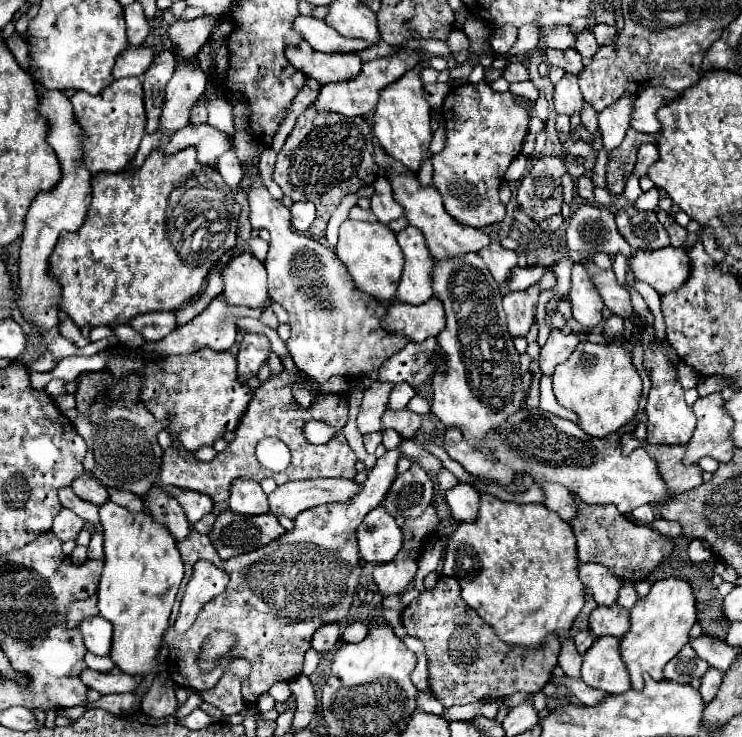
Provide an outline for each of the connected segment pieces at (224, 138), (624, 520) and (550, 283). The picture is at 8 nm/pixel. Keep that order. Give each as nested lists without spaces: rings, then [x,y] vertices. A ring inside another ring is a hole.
[[[186,125],[180,129],[170,143],[166,145],[166,153],[176,153],[186,147],[196,147],[198,149],[198,161],[202,165],[214,165],[218,157],[230,149],[228,135],[218,131],[212,125]]]
[[[574,497],[574,501],[578,505],[578,517],[574,517],[570,527],[578,539],[580,563],[600,563],[624,581],[642,581],[674,551],[674,543],[668,537],[648,525],[632,523],[628,517],[620,515],[614,505],[586,505],[584,501],[578,501],[578,497]]]
[[[546,271],[542,281],[536,283],[534,287],[528,287],[524,291],[512,291],[508,295],[504,295],[502,303],[504,303],[504,311],[508,317],[508,331],[512,337],[526,337],[526,333],[530,331],[530,327],[536,321],[536,303],[538,303],[538,295],[544,287],[554,287],[556,285],[556,277],[554,273]]]

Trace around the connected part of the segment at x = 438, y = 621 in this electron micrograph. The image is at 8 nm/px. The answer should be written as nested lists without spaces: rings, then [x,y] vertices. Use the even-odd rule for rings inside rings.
[[[442,575],[434,589],[424,589],[418,599],[404,607],[402,623],[406,625],[408,635],[416,635],[424,643],[428,657],[428,685],[444,707],[484,699],[504,699],[512,693],[534,695],[552,679],[552,671],[558,663],[560,641],[556,637],[548,637],[546,645],[538,651],[510,647],[498,641],[494,629],[486,625],[476,611],[466,607],[454,577]]]

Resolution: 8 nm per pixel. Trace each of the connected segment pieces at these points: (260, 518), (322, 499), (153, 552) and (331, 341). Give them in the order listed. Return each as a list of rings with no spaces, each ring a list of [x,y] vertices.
[[[224,509],[216,515],[208,537],[216,547],[218,555],[222,559],[230,559],[234,555],[254,551],[284,533],[286,529],[276,521],[272,513],[246,517]]]
[[[308,479],[308,481],[290,481],[276,487],[270,495],[270,511],[274,515],[286,515],[294,519],[304,509],[312,509],[324,503],[344,503],[356,491],[360,483],[350,479]]]
[[[112,501],[100,507],[100,523],[104,531],[104,571],[98,583],[98,609],[114,625],[110,659],[134,675],[164,671],[156,657],[178,585],[184,577],[184,563],[176,539],[148,511],[130,513]]]
[[[242,97],[236,99],[236,103],[232,105],[232,113],[234,113],[234,147],[236,147],[236,157],[240,161],[240,167],[244,171],[246,177],[252,179],[250,183],[250,193],[248,193],[248,201],[250,201],[250,223],[254,229],[266,229],[270,233],[270,251],[264,259],[266,271],[268,271],[268,289],[270,289],[270,297],[272,301],[280,303],[288,317],[290,317],[290,329],[292,335],[288,339],[288,349],[290,355],[296,363],[296,367],[308,377],[314,379],[316,383],[326,383],[330,381],[334,375],[340,375],[348,381],[356,381],[366,377],[370,371],[376,371],[388,357],[392,357],[394,353],[398,353],[400,349],[404,349],[404,345],[408,343],[408,339],[402,333],[390,333],[382,329],[382,317],[386,315],[388,307],[376,299],[372,299],[370,295],[358,291],[354,287],[354,283],[350,281],[350,275],[346,273],[346,267],[342,265],[342,261],[338,261],[338,255],[322,245],[318,239],[294,233],[290,229],[290,209],[284,207],[278,199],[274,199],[268,189],[262,183],[260,171],[252,173],[250,165],[258,153],[258,143],[254,141],[252,133],[248,131],[246,125],[246,117],[248,117],[248,105],[246,101],[242,101]]]

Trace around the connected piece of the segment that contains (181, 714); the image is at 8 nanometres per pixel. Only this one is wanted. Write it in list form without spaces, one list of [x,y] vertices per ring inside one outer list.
[[[190,693],[188,699],[186,699],[178,709],[176,709],[176,719],[184,719],[184,717],[190,715],[190,713],[200,705],[200,703],[202,703],[202,699],[200,699],[196,693]]]

